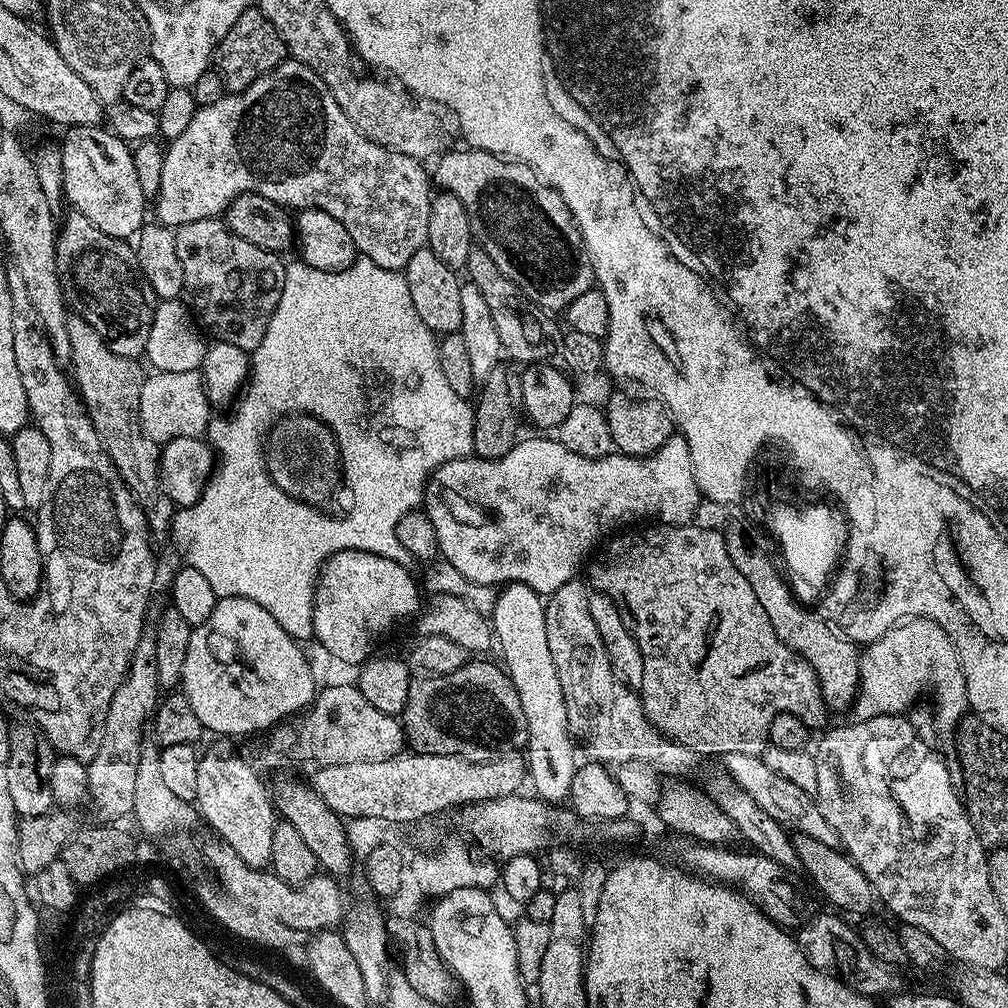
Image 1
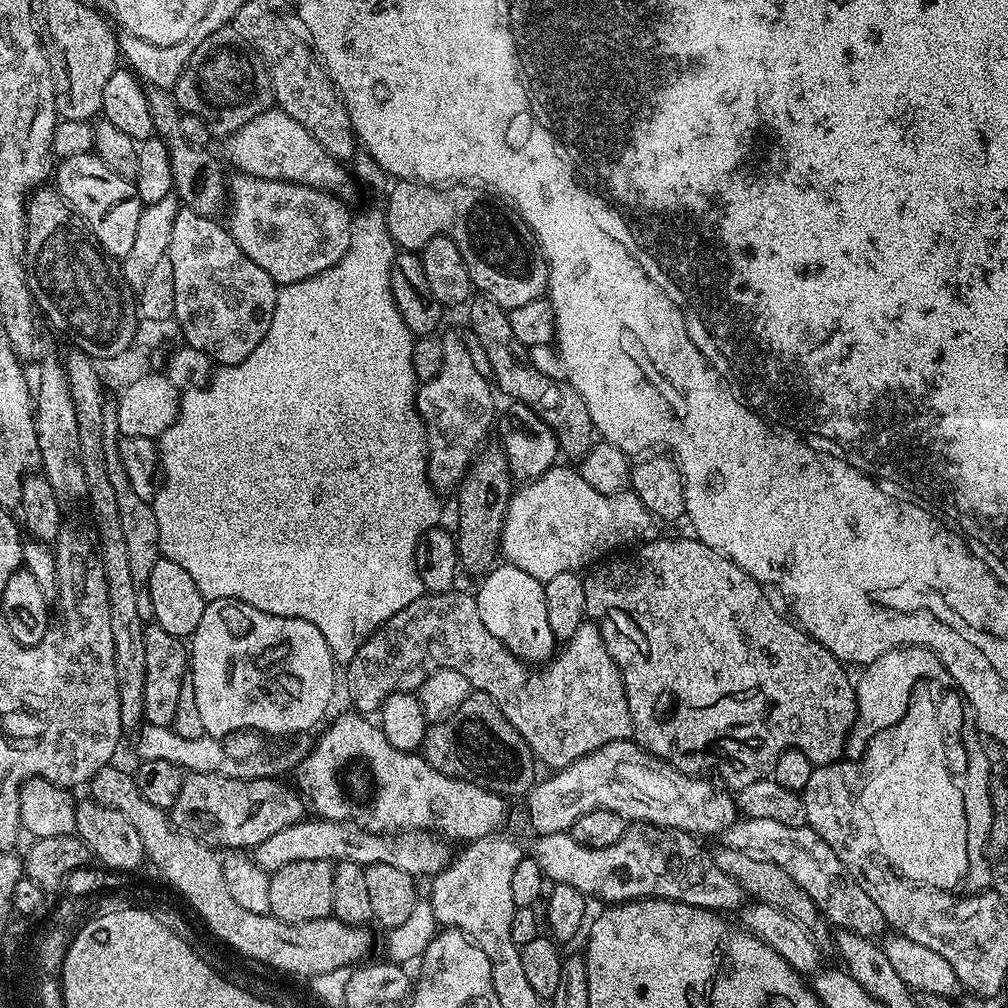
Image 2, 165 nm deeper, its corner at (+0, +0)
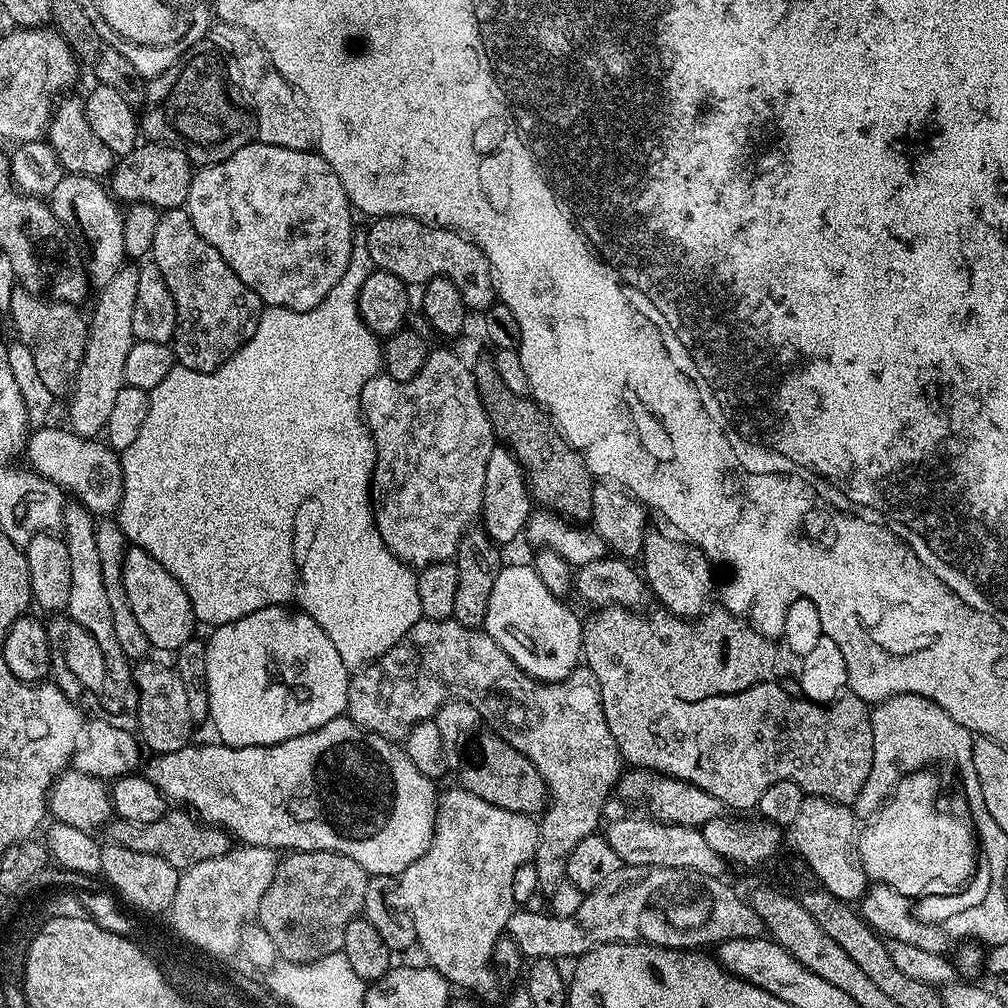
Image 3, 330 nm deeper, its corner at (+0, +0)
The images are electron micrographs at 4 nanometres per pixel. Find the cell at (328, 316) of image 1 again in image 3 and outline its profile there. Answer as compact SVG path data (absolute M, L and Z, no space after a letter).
M353 243L346 274L342 274L342 278L338 278L334 290L330 290L330 294L326 294L326 298L318 307L311 308L305 312L295 312L289 308L265 307L260 314L258 330L254 330L254 334L250 339L221 368L216 368L213 372L195 372L189 368L174 366L170 370L170 374L166 374L166 378L162 378L162 382L158 382L158 386L152 389L148 398L150 410L146 414L146 422L142 422L142 430L138 430L138 438L134 438L134 442L130 442L130 446L123 449L120 456L121 470L124 475L124 493L120 499L118 523L120 529L124 532L124 539L128 541L129 545L146 550L154 558L158 558L158 562L162 562L162 566L166 566L166 570L170 570L170 574L174 574L174 578L178 578L178 582L183 586L190 598L192 612L201 625L219 626L226 622L234 622L238 618L246 618L246 614L254 614L254 610L262 610L263 608L273 606L291 606L293 609L305 612L310 618L314 618L314 622L318 622L318 626L322 626L322 630L326 630L326 638L330 638L330 642L334 642L334 650L338 650L338 655L341 656L342 662L350 670L359 670L365 664L371 664L372 661L380 659L382 654L386 654L392 649L422 618L420 614L420 599L418 598L418 582L416 581L417 573L409 565L403 564L389 550L386 542L380 537L379 530L376 528L376 514L372 498L372 472L376 469L376 447L372 441L371 434L368 432L368 425L365 424L360 411L360 395L366 386L366 382L370 382L374 377L381 375L382 372L381 337L375 336L366 326L366 322L360 319L360 291L362 290L362 282L366 282L366 278L373 270L374 265L370 258L370 250L367 243Z

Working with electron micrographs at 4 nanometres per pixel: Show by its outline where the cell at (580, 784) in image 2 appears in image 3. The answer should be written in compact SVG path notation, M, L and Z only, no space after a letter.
M453 786L445 796L443 793L439 797L434 834L426 854L400 873L395 885L395 899L414 922L416 943L419 951L428 955L427 963L435 972L441 972L449 985L469 988L477 992L472 994L481 1001L501 999L492 951L500 937L505 935L508 919L514 911L514 874L518 866L529 863L535 857L539 841L539 823L529 813L502 810L465 788Z

